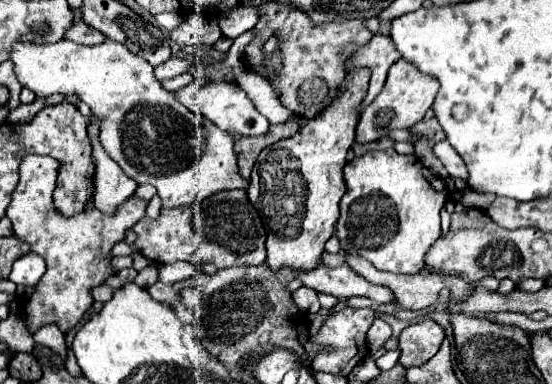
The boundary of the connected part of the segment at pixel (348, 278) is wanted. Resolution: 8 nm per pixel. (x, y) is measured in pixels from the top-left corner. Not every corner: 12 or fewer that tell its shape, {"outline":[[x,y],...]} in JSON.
{"outline":[[346,264],[298,272],[304,286],[338,298],[392,302],[388,288],[368,284]]}

